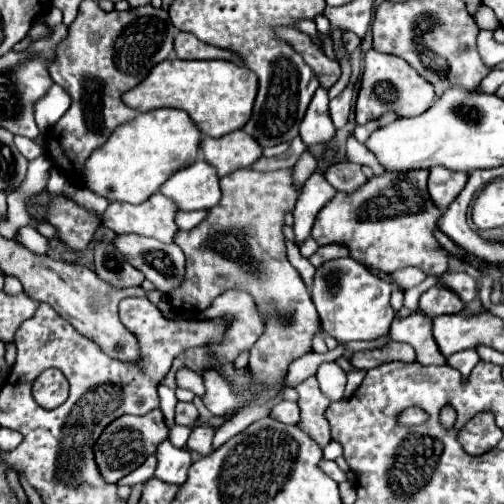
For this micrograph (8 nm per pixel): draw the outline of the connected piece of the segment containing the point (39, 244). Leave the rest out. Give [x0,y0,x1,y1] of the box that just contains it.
[19,228,49,256]

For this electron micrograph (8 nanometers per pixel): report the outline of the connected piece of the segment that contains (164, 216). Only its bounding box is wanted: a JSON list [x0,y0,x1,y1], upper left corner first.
[103,194,177,242]

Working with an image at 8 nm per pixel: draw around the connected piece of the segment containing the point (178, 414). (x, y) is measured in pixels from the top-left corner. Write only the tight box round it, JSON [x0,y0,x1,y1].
[175,402,199,426]

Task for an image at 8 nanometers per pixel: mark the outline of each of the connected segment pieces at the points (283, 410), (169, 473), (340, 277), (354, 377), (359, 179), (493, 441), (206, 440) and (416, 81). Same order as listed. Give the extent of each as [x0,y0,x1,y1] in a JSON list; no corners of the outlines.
[[269,402,299,424],[155,440,191,484],[311,258,395,344],[345,370,367,398],[325,162,367,194],[457,412,503,456],[187,426,213,454],[355,48,435,124]]

